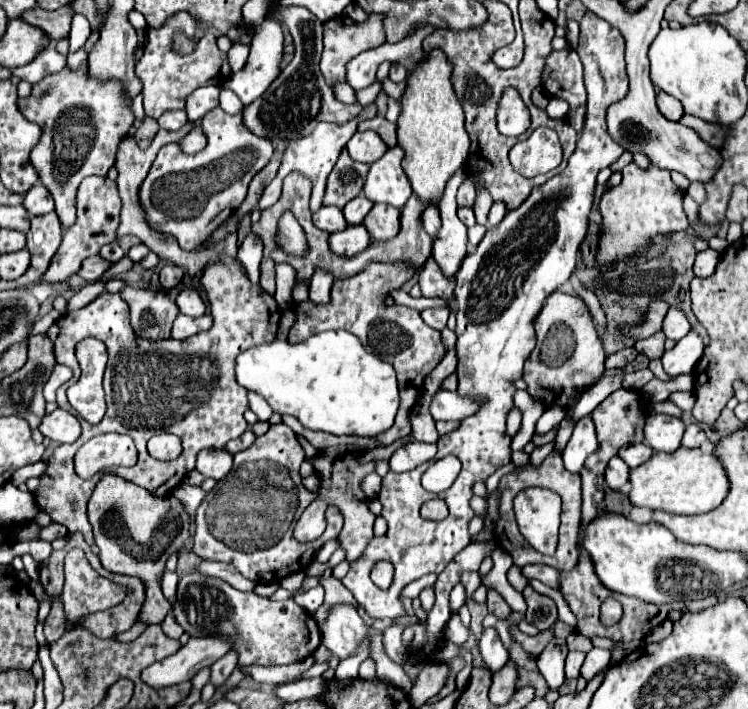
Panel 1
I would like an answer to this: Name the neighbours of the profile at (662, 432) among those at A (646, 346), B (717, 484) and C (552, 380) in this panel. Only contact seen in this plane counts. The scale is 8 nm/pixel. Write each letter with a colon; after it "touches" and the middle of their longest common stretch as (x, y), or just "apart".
A: apart
B: touches (666, 452)
C: apart

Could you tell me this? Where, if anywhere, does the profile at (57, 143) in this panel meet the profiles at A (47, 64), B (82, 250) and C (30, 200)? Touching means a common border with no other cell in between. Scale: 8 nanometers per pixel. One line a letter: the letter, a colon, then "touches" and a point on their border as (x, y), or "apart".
A: touches (49, 75)
B: touches (76, 194)
C: touches (49, 192)

